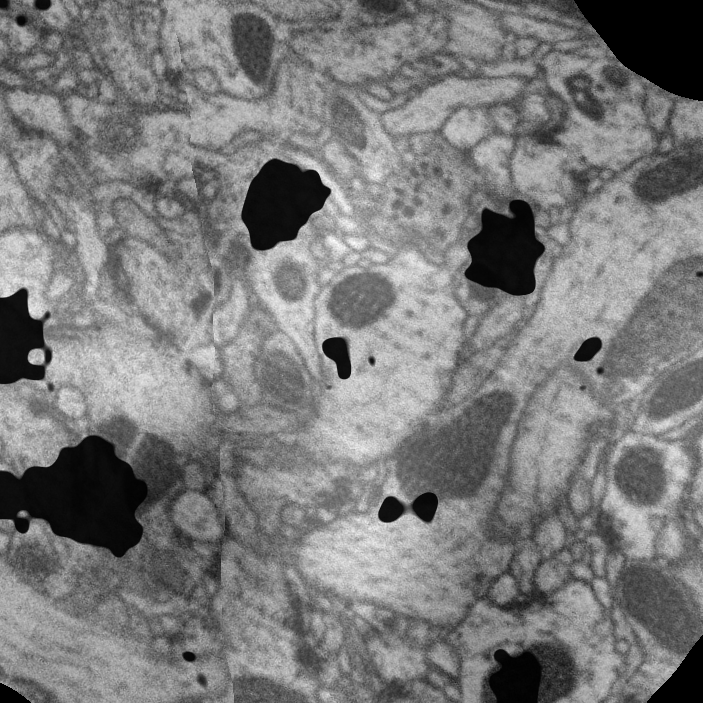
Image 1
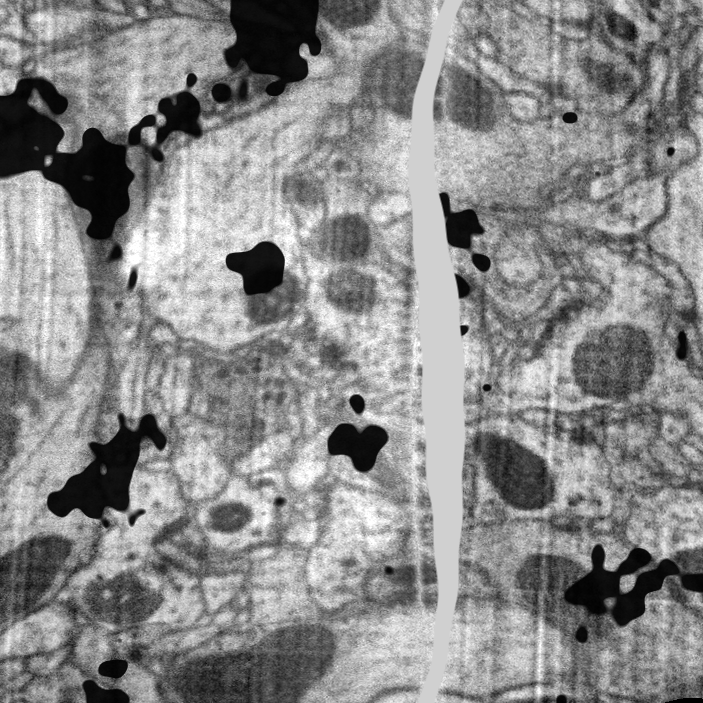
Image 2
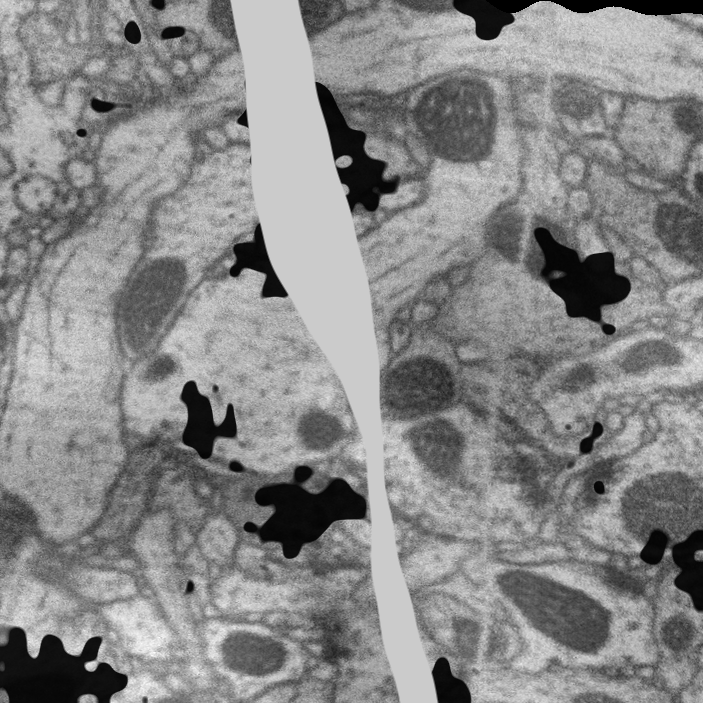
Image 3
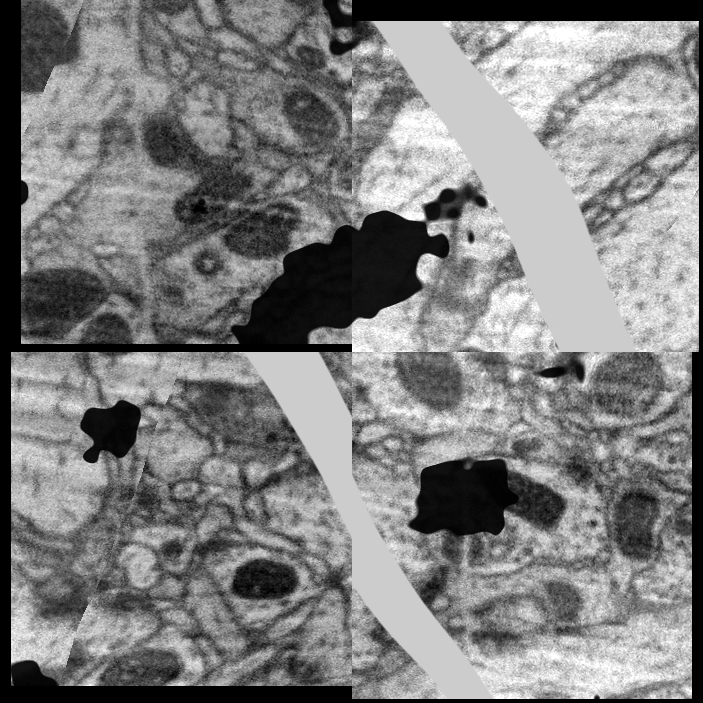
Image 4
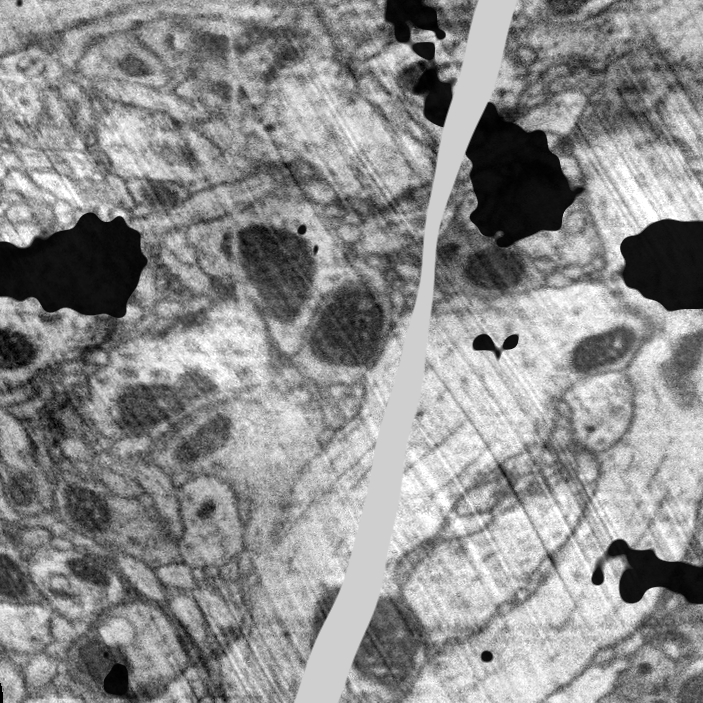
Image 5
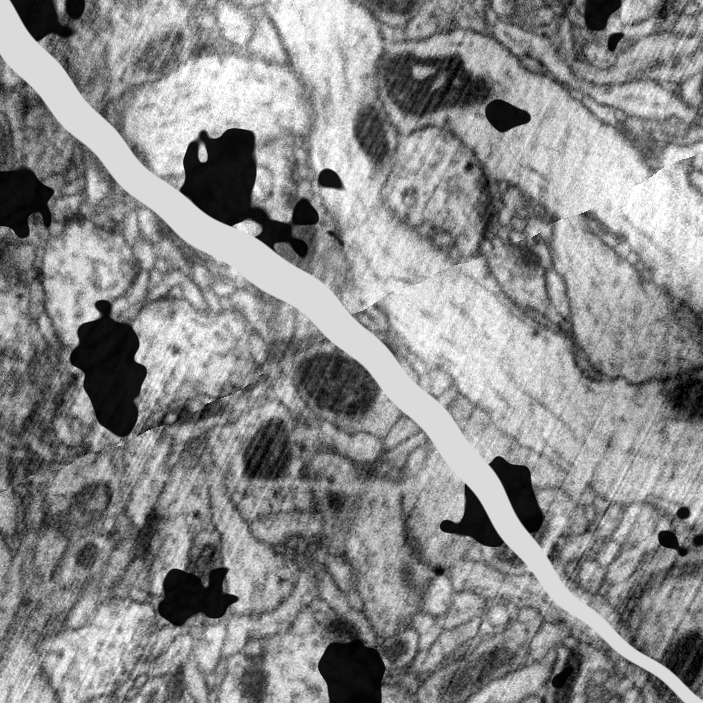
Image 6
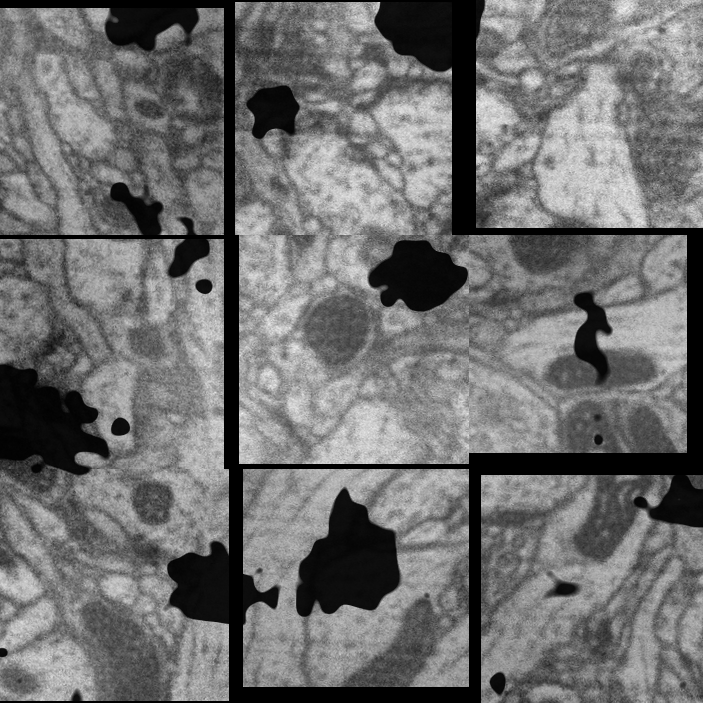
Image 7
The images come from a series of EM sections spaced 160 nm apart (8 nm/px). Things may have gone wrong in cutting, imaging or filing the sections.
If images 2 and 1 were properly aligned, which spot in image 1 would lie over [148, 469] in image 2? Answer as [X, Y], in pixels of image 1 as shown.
[538, 202]

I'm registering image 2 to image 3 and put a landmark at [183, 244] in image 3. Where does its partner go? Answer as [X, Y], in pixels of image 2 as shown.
[140, 112]

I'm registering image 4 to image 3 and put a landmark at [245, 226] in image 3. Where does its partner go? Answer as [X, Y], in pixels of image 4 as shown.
[610, 172]

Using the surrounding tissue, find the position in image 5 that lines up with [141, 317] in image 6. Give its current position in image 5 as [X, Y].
[417, 137]

